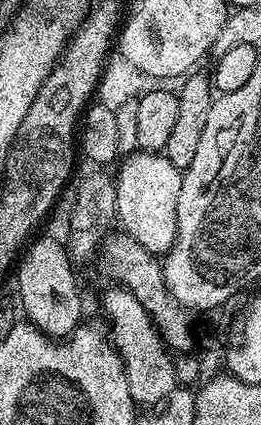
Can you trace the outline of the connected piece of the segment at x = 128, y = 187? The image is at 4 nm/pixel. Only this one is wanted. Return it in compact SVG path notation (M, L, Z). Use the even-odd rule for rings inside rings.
M135 152L123 159L120 171L114 174L116 183L116 217L123 233L129 234L142 248L157 256L167 255L176 239L178 224L178 192L182 192L183 173L160 152Z

